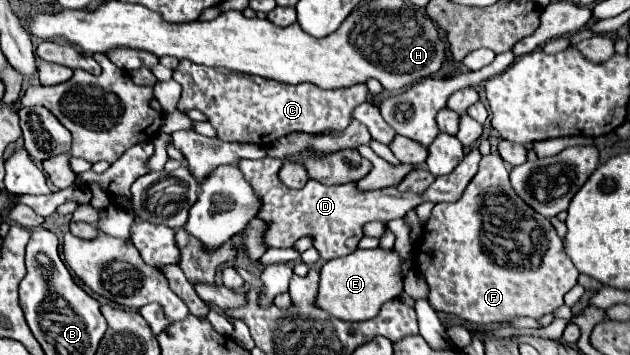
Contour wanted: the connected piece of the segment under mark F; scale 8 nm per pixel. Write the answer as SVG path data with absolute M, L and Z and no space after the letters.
M488 154L480 160L478 174L470 180L464 196L456 202L440 202L432 208L424 224L422 238L414 244L412 256L416 270L430 286L430 306L440 312L456 314L476 326L498 324L508 316L540 318L562 306L564 294L578 284L580 272L562 254L562 240L548 218L528 208L510 188L508 170L500 154Z

